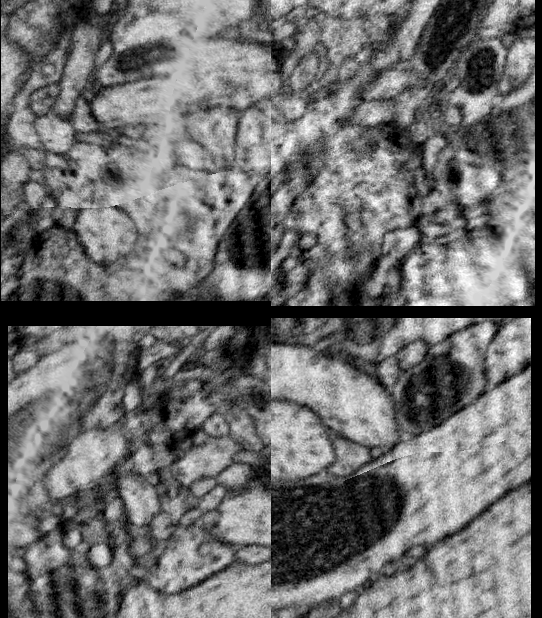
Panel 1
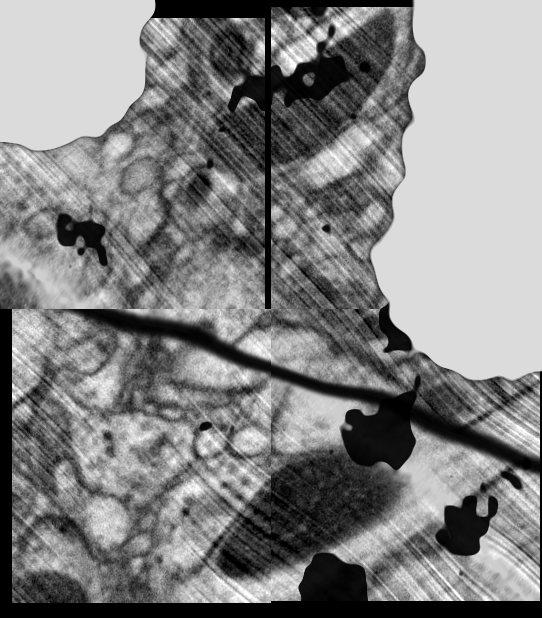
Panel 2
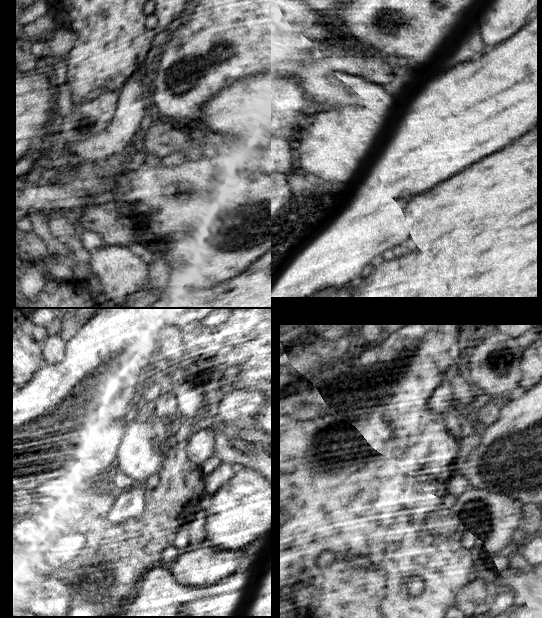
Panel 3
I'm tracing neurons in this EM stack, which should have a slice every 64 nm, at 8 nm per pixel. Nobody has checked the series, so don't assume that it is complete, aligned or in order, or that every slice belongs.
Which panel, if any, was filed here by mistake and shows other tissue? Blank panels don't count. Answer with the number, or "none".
none

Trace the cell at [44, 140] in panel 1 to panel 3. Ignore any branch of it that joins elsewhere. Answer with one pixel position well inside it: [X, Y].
[127, 123]

